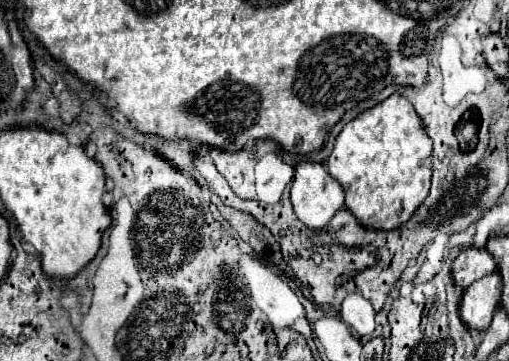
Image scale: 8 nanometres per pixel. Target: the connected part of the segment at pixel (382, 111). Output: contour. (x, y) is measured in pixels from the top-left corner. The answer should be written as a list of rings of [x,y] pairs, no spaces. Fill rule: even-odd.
[[[394,93],[344,125],[326,167],[342,183],[346,207],[360,225],[386,231],[396,229],[418,209],[430,191],[432,139],[424,131],[412,103]]]

